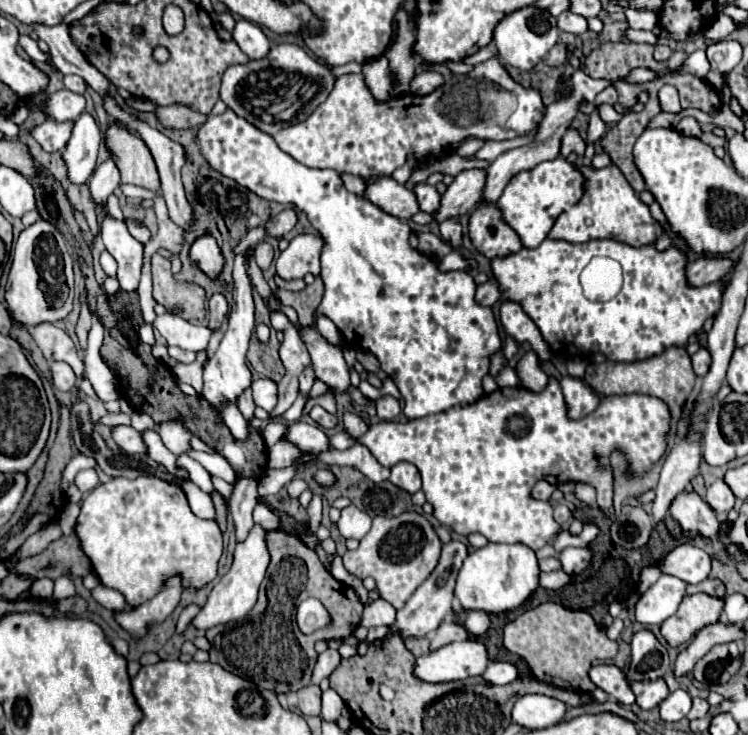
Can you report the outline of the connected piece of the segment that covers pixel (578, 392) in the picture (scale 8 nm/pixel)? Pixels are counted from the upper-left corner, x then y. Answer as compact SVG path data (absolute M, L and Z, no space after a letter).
M561 377L561 389L567 405L567 417L569 419L583 419L589 413L593 413L599 405L599 395L593 393L583 381L573 377Z

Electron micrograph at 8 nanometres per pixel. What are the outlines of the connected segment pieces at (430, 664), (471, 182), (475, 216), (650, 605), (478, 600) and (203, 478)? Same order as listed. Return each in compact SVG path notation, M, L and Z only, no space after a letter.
M475 639L443 645L437 651L415 657L413 673L427 683L459 681L483 675L487 667L487 649Z
M483 169L461 171L455 177L455 181L447 187L447 191L441 195L441 205L433 213L433 219L437 223L443 223L449 217L457 217L471 211L481 199L483 185L485 185Z
M479 205L469 219L469 237L473 247L487 259L513 255L521 251L519 235L501 219L495 205Z
M661 575L639 599L635 619L641 625L661 625L665 619L675 615L681 599L685 597L685 583L671 575Z
M489 543L483 549L469 553L457 577L455 597L465 611L505 613L519 607L539 585L539 565L535 553L521 543L499 545Z
M181 455L179 461L177 461L177 465L187 467L191 481L193 481L201 491L205 491L207 495L211 495L211 493L215 491L215 489L213 489L213 483L211 483L211 475L209 475L195 459L191 459L189 455Z

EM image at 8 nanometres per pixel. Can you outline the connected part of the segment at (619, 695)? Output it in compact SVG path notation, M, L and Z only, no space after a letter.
M595 665L595 667L591 667L589 677L599 689L607 691L619 703L623 703L623 705L635 703L635 695L629 687L629 681L625 679L625 675L619 667L615 667L615 665Z

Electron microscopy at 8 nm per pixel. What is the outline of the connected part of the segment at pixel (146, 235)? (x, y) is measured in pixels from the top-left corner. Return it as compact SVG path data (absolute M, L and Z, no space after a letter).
M127 221L127 227L129 227L129 233L139 241L139 243L149 243L151 239L151 233L147 227L139 227L139 223L133 223L133 221Z

